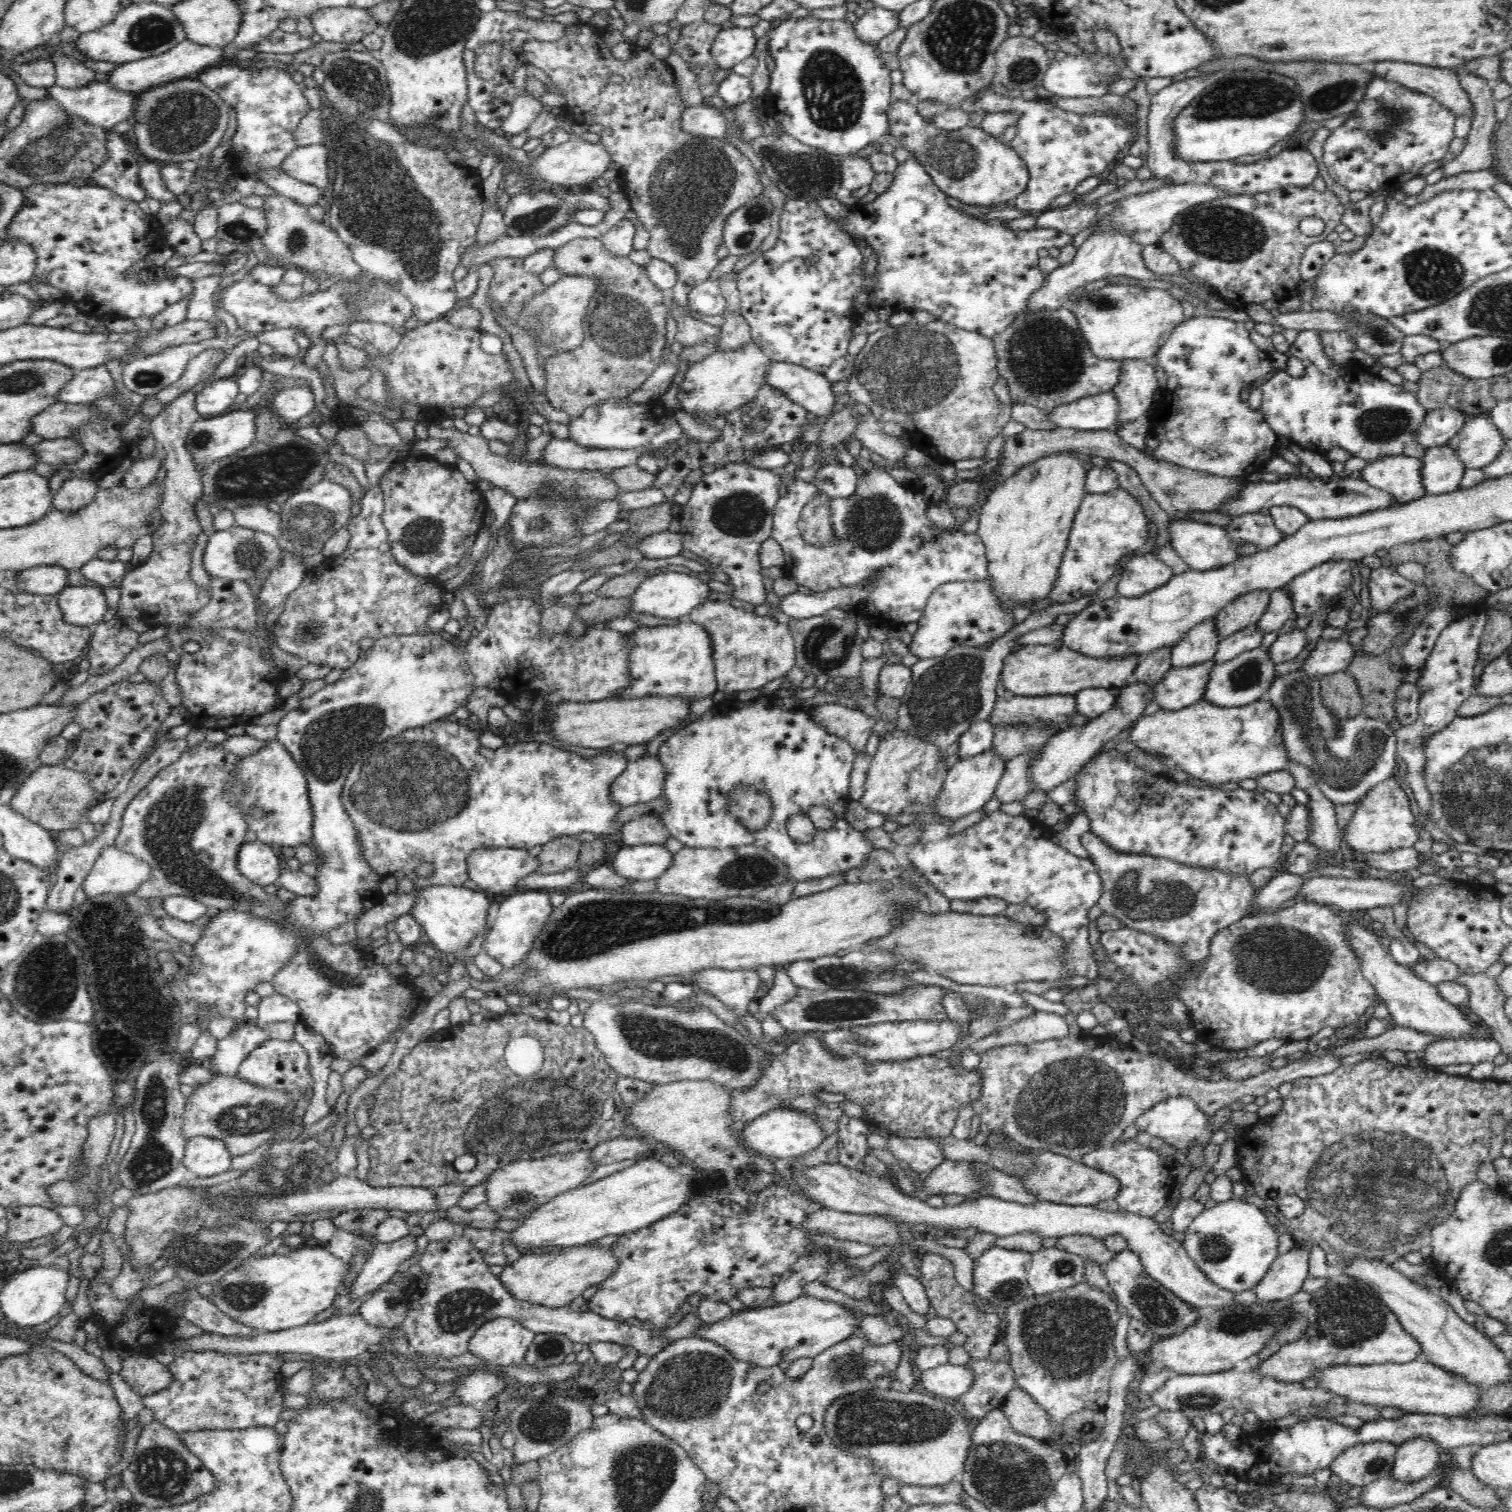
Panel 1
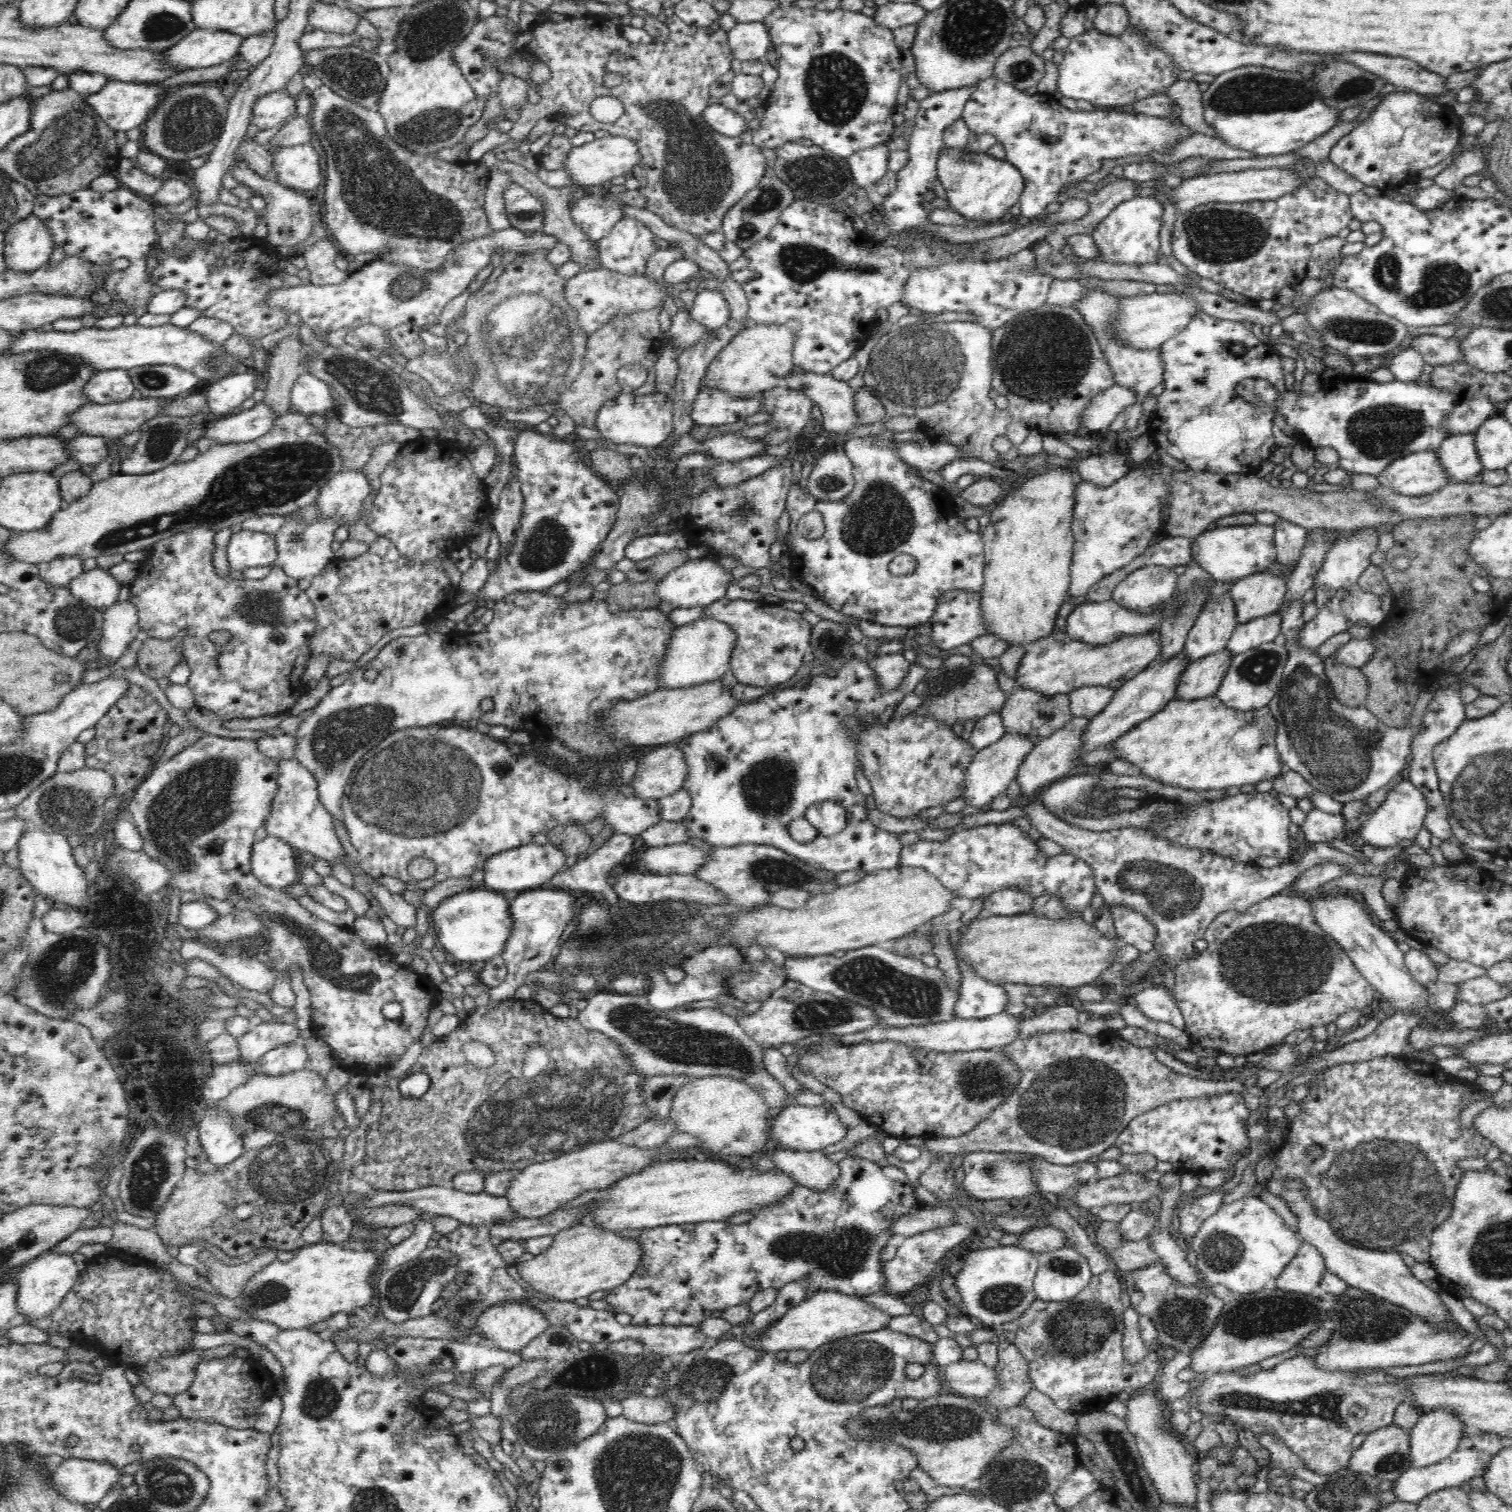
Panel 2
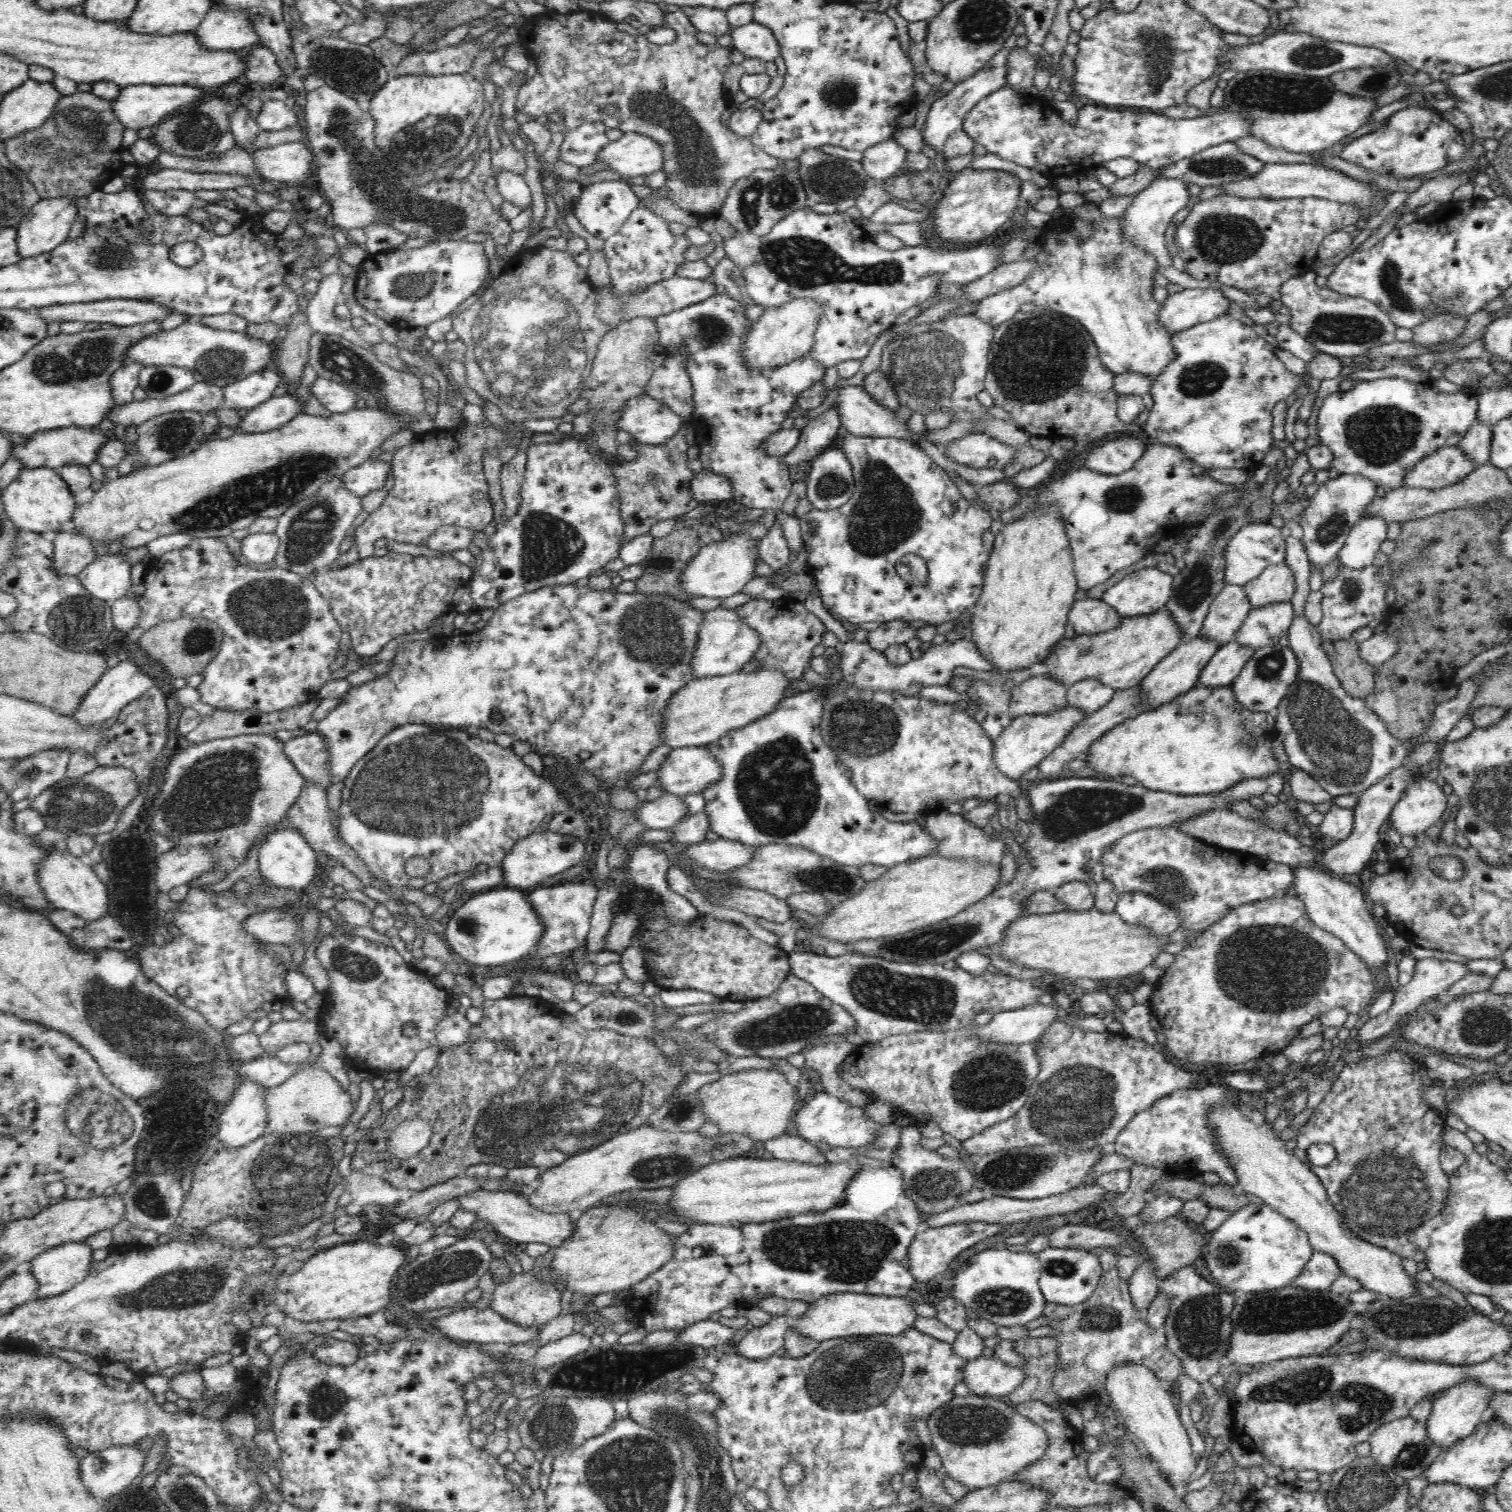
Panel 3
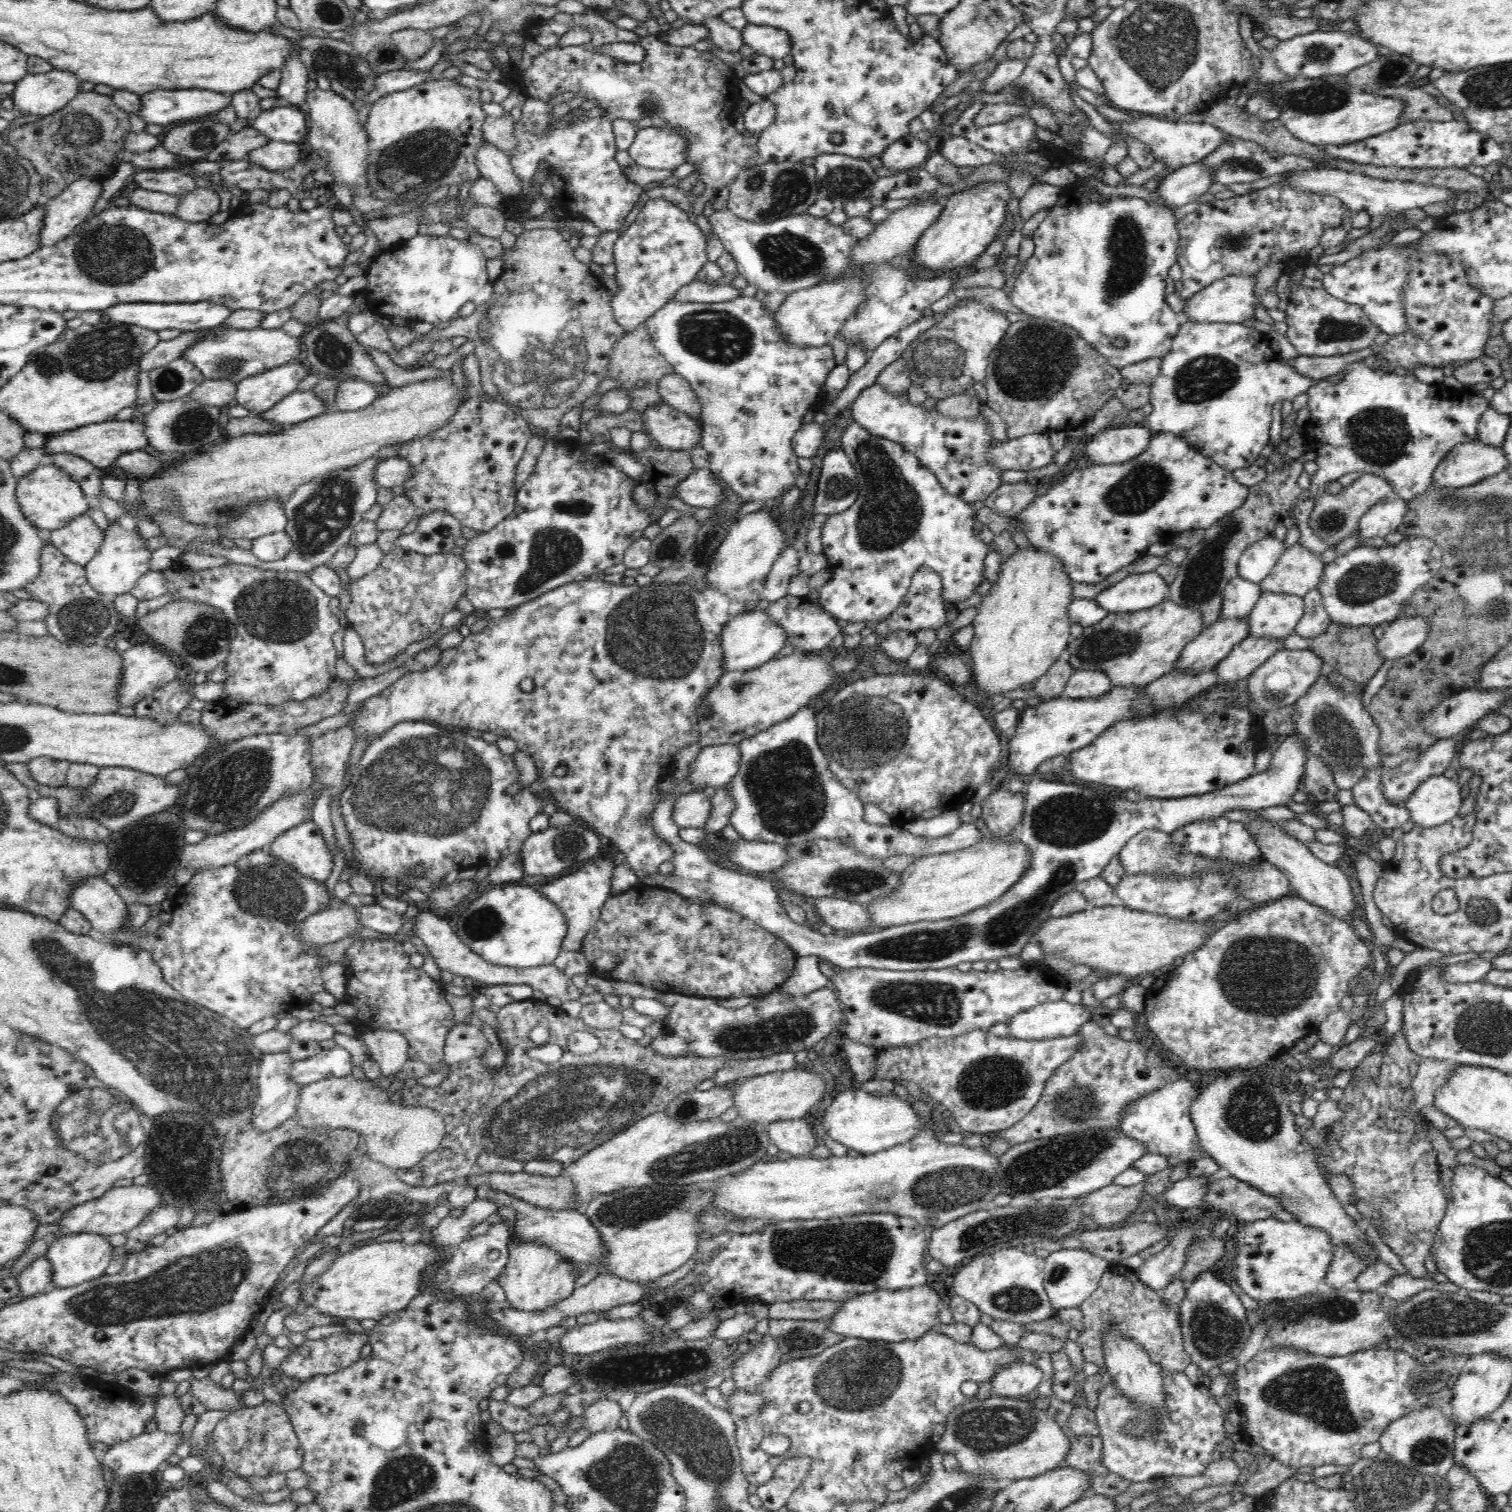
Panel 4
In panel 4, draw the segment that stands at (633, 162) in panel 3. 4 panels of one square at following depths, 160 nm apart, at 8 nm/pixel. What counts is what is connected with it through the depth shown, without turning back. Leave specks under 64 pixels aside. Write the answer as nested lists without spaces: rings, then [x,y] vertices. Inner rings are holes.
[[[649,127],[638,130],[627,151],[638,166],[652,170],[670,170],[687,162],[688,145],[685,136],[674,129]]]

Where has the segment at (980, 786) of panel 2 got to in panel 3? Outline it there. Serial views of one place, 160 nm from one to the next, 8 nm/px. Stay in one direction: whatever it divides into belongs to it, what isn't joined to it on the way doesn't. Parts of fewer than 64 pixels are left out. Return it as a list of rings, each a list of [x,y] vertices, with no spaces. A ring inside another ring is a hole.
[[[1074,706],[1060,708],[1058,712],[1049,714],[1032,714],[1020,716],[1004,729],[996,740],[993,740],[993,757],[996,768],[1008,778],[1018,781],[1030,768],[1052,754],[1056,747],[1061,747],[1066,735],[1090,712],[1084,712]]]

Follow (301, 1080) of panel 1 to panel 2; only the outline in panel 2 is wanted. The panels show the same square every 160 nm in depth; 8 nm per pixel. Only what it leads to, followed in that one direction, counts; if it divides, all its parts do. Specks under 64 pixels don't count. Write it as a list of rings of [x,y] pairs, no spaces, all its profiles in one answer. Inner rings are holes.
[[[286,1043],[265,1052],[256,1063],[262,1075],[284,1076],[304,1069],[308,1060],[304,1044]]]

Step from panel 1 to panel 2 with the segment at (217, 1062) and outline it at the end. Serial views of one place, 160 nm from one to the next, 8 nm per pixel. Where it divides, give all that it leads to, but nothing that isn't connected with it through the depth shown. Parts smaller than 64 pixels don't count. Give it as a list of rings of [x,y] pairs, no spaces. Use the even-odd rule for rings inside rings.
[[[278,1019],[263,1021],[252,1026],[238,1038],[239,1062],[256,1064],[257,1060],[269,1050],[281,1044],[300,1041],[298,1029],[292,1023],[282,1023]]]

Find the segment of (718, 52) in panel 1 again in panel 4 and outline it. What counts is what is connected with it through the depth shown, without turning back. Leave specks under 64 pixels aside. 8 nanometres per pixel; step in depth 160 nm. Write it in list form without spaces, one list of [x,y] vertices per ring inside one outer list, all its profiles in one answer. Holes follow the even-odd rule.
[[[748,23],[741,33],[744,44],[748,44],[758,54],[776,60],[791,54],[792,40],[781,28]]]

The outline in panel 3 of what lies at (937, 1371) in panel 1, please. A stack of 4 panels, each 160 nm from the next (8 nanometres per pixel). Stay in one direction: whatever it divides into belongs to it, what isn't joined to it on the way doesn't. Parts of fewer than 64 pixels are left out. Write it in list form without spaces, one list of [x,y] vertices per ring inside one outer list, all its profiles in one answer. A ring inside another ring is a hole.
[[[991,1358],[970,1360],[964,1368],[963,1382],[974,1395],[1005,1397],[1025,1379],[1020,1367],[1010,1366]]]

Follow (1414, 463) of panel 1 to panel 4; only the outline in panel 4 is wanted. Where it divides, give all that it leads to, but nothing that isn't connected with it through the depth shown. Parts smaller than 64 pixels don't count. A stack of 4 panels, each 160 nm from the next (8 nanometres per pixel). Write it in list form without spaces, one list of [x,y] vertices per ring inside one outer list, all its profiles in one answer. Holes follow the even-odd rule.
[[[1477,440],[1464,444],[1457,444],[1448,456],[1438,464],[1434,472],[1434,484],[1442,487],[1460,488],[1471,484],[1476,484],[1479,480],[1487,479],[1488,476],[1496,476],[1508,468],[1508,459],[1503,453],[1501,446],[1482,444]]]

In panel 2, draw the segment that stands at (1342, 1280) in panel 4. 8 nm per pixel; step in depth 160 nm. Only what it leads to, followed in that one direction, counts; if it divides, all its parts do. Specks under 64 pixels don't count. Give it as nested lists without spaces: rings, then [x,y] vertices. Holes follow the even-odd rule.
[[[1303,1241],[1271,1287],[1297,1294],[1315,1294],[1325,1270],[1325,1260],[1319,1250]]]

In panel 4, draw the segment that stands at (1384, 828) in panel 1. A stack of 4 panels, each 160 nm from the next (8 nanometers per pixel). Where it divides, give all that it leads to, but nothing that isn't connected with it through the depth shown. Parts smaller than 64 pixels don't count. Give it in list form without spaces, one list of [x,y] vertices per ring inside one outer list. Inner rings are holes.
[[[1442,774],[1421,783],[1404,807],[1415,826],[1433,828],[1458,817],[1462,802],[1460,785]]]

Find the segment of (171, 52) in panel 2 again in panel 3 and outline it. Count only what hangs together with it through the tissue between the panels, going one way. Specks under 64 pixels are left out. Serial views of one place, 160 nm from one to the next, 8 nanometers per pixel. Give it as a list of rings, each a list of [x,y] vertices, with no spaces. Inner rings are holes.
[[[213,6],[195,30],[195,35],[204,48],[239,51],[259,41],[249,14],[220,10],[220,7]]]

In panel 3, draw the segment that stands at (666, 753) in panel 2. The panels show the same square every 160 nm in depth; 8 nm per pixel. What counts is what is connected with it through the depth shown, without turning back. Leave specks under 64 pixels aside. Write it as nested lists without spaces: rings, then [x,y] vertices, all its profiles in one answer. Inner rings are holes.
[[[704,746],[675,748],[664,758],[660,768],[656,770],[656,785],[665,793],[683,797],[689,794],[701,793],[709,784],[721,779],[722,765],[717,758]]]

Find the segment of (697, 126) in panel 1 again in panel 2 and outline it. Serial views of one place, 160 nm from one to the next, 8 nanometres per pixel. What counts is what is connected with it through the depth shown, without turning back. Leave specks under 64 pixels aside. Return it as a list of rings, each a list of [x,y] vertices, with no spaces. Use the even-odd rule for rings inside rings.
[[[720,104],[708,105],[708,108],[702,111],[701,117],[714,131],[724,136],[738,137],[748,128],[748,122],[744,117],[735,113],[734,109],[728,109]]]

